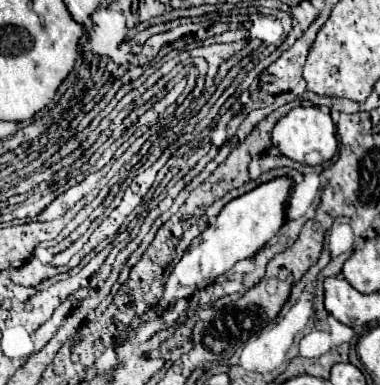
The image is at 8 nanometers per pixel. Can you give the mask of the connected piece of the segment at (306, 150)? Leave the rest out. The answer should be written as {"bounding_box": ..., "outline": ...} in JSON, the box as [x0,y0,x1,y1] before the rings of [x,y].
{"bounding_box":[272,105,336,165],"outline":[[[308,105],[308,107],[294,107],[288,115],[284,115],[272,129],[272,143],[280,149],[282,155],[304,163],[304,165],[320,165],[336,153],[336,125],[328,111]]]}

